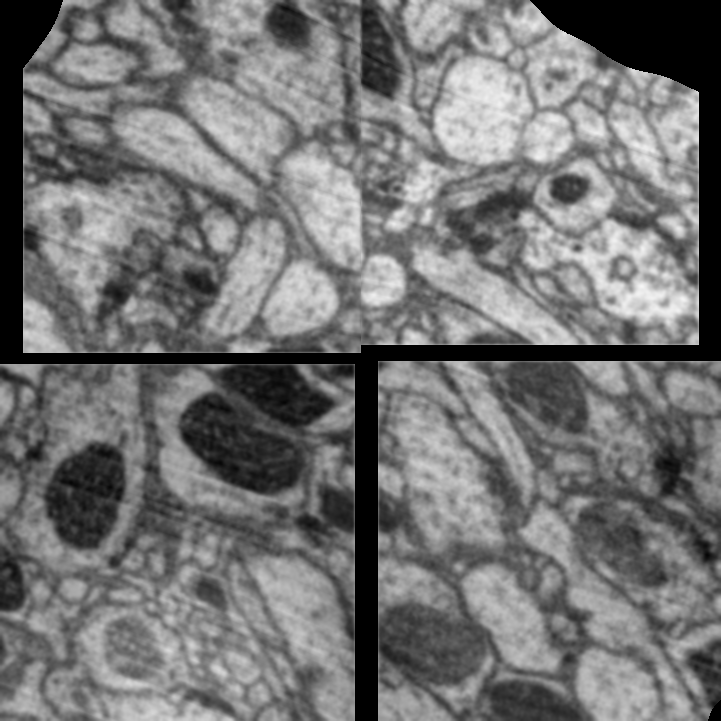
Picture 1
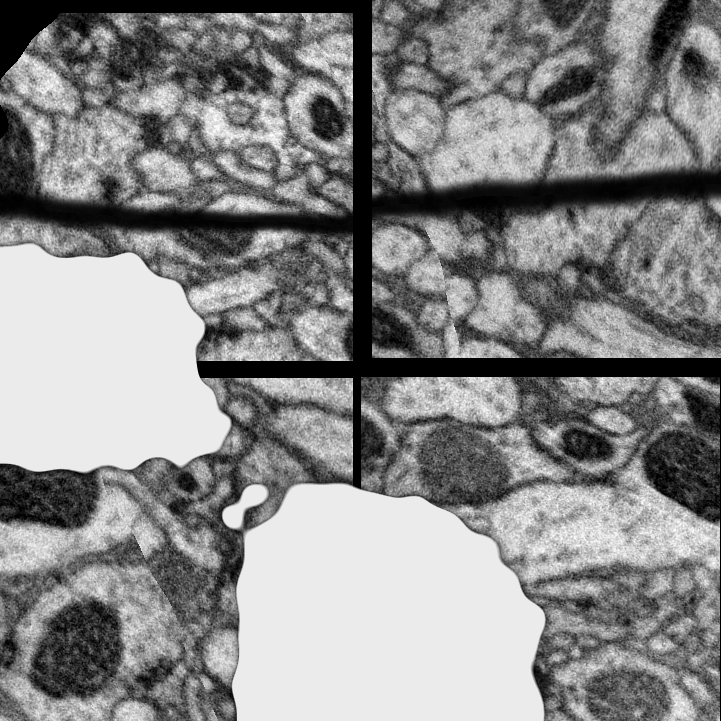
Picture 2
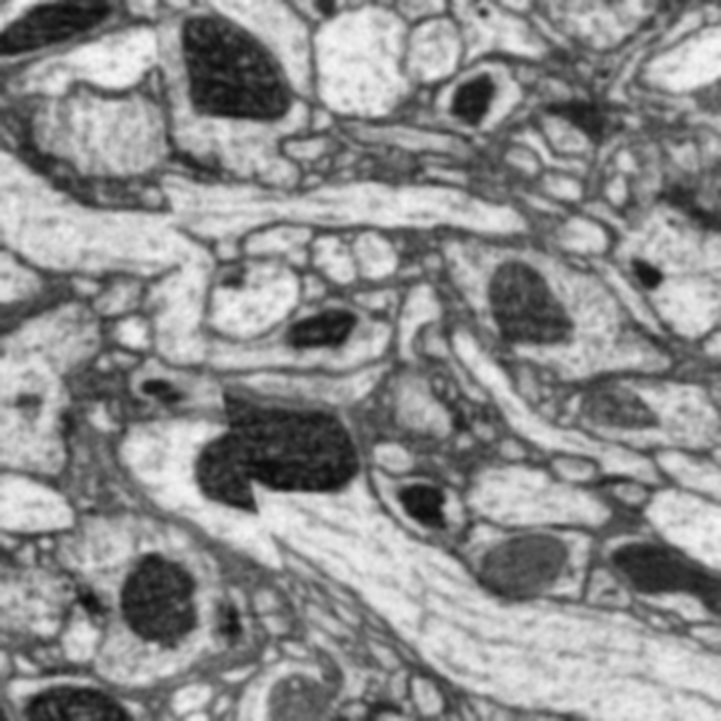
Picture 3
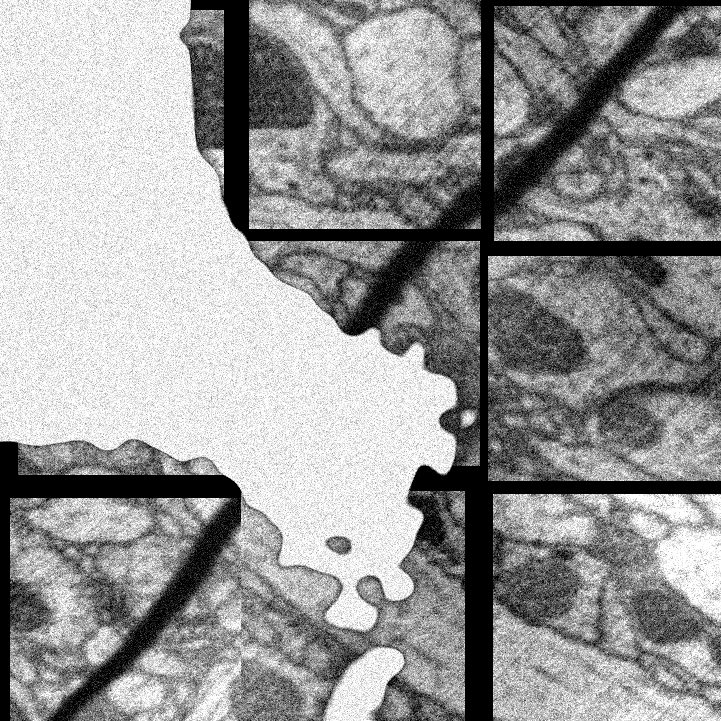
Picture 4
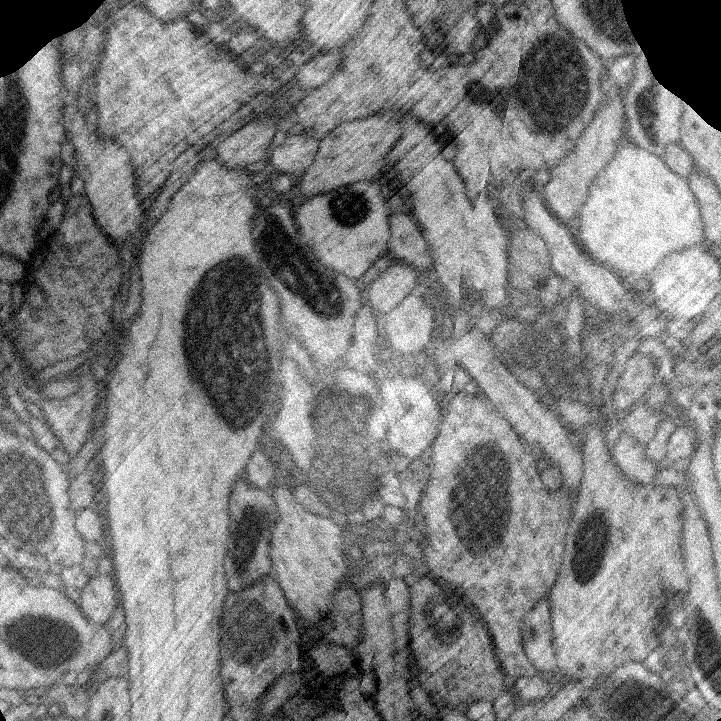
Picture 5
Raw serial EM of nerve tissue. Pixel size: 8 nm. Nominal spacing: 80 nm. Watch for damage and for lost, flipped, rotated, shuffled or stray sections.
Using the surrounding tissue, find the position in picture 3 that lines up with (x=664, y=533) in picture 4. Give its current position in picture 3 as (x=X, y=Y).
(x=650, y=499)

